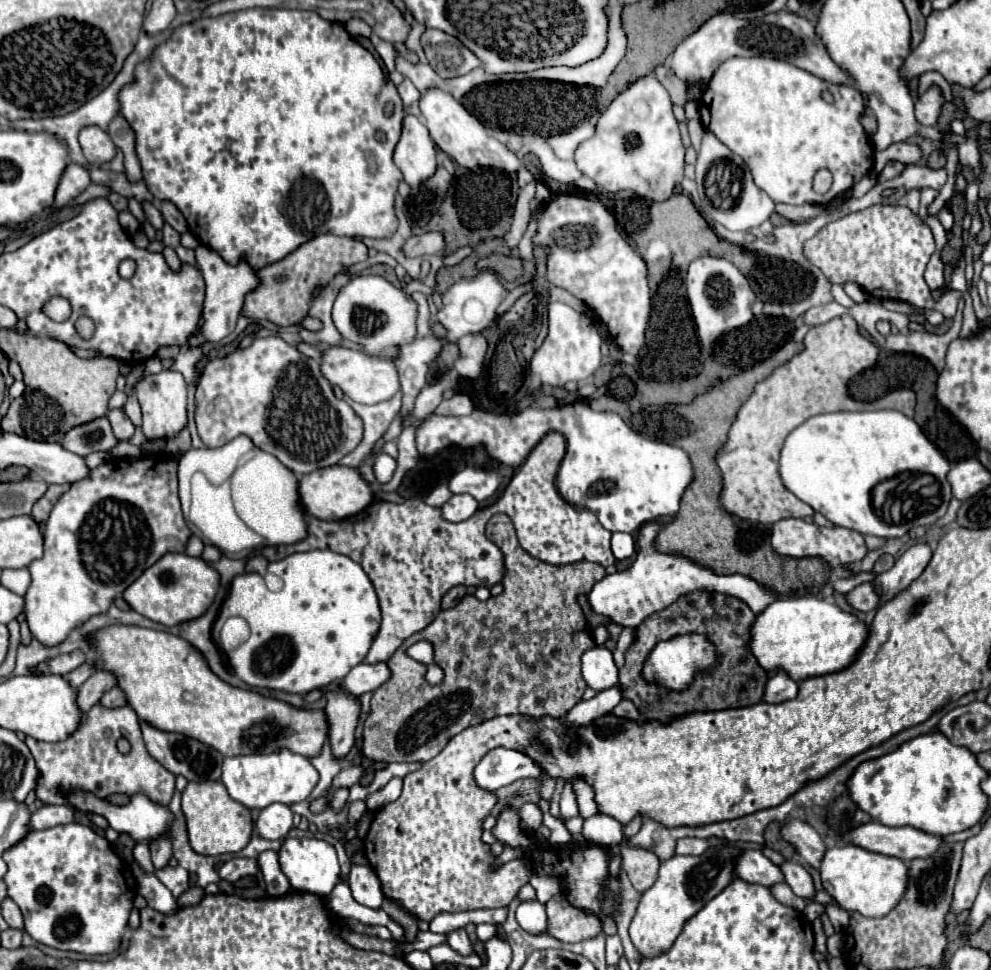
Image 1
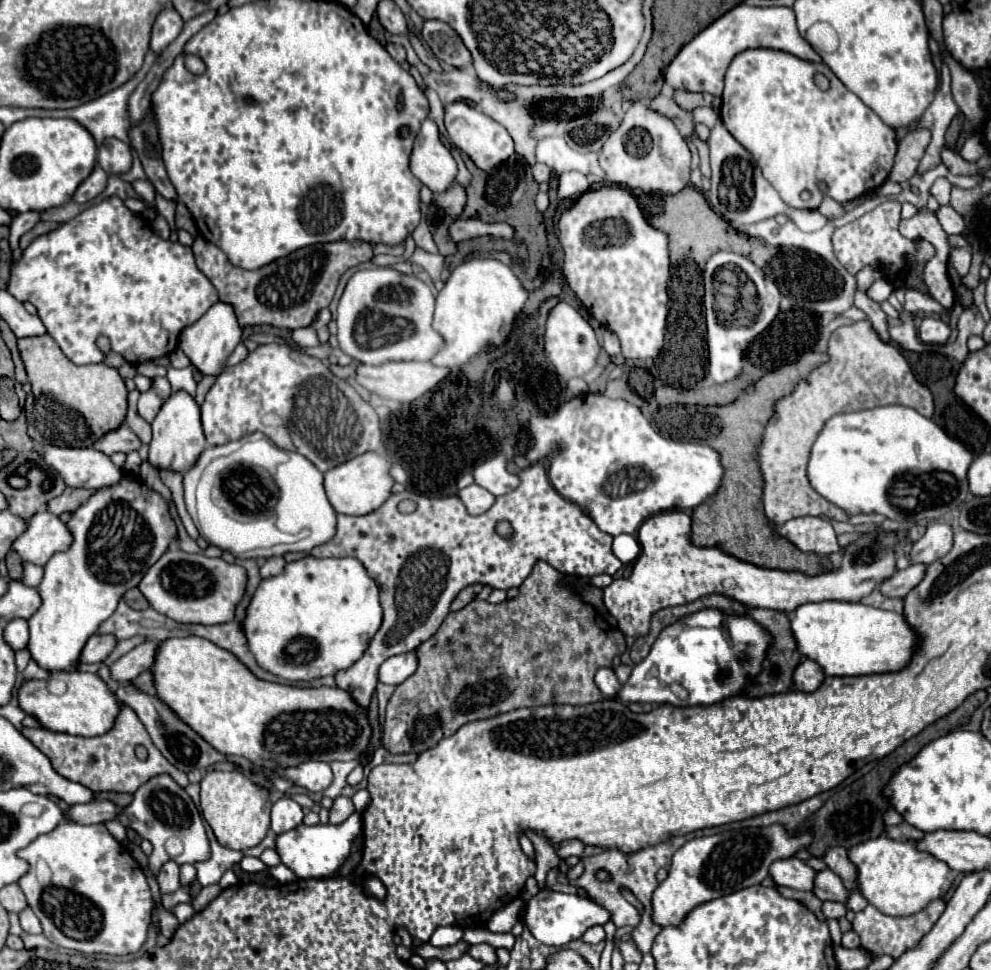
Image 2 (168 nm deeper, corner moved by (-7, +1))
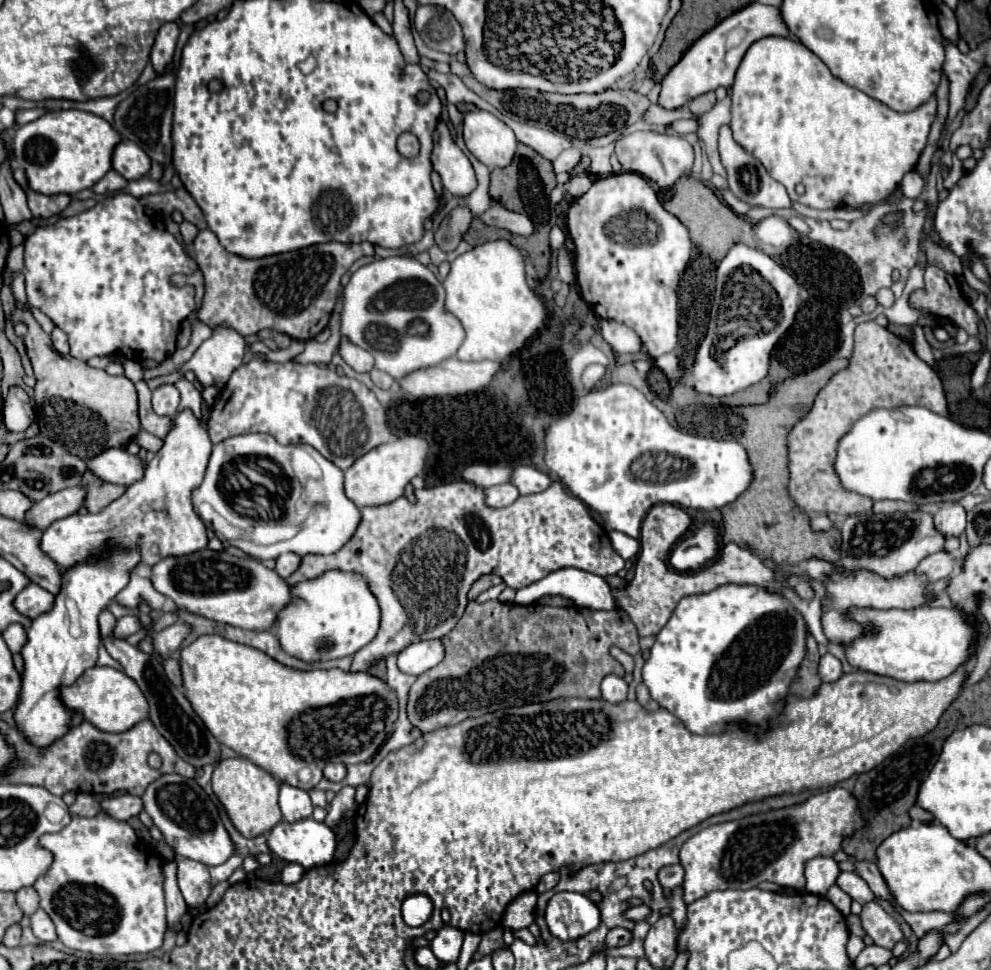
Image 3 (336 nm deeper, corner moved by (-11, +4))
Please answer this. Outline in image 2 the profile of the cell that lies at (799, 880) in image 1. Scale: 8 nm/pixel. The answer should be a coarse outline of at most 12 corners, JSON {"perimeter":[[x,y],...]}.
{"perimeter":[[831,870],[815,878],[819,900],[847,904],[851,890]]}

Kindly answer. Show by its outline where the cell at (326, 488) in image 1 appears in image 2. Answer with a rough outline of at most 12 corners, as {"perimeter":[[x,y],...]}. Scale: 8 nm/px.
{"perimeter":[[361,454],[325,474],[339,514],[361,516],[391,496],[391,460]]}

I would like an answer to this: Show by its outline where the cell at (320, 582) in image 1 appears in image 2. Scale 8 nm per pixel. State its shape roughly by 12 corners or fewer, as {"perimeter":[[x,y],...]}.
{"perimeter":[[303,558],[259,584],[249,648],[271,674],[353,666],[381,626],[355,558]]}

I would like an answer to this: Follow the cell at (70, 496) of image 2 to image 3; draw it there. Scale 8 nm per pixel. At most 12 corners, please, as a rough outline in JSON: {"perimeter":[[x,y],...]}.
{"perimeter":[[85,473],[83,507],[89,513],[103,511],[125,493],[123,485],[111,485]]}

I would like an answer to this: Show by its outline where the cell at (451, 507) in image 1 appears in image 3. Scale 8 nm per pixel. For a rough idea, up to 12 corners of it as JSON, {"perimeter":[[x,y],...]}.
{"perimeter":[[511,483],[485,489],[487,507],[507,507],[519,491]]}

